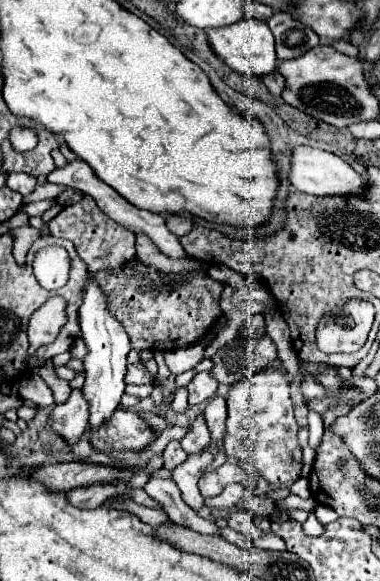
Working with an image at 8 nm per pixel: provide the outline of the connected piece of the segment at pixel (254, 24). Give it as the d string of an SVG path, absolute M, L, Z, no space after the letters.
M240 19L232 25L210 29L208 31L208 43L212 51L234 71L242 75L254 75L254 77L264 77L274 71L277 65L275 51L275 39L270 31L270 27L264 21L256 19Z

